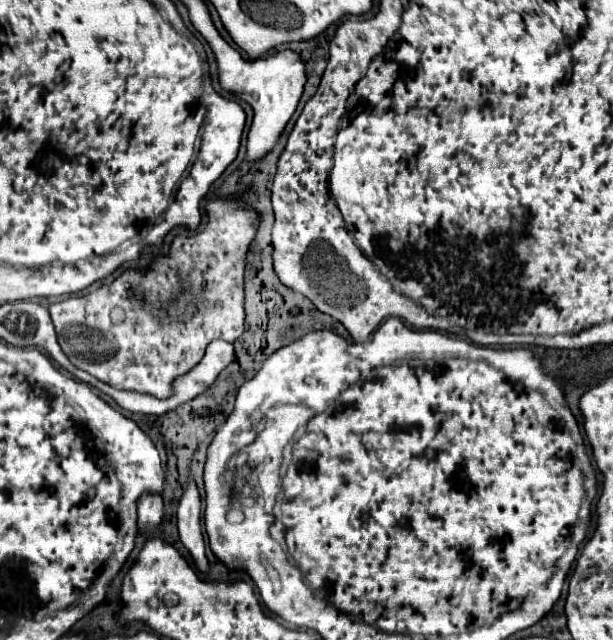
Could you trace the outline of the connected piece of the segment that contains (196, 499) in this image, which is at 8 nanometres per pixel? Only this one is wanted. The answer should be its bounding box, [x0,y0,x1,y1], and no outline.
[178,479,208,573]

